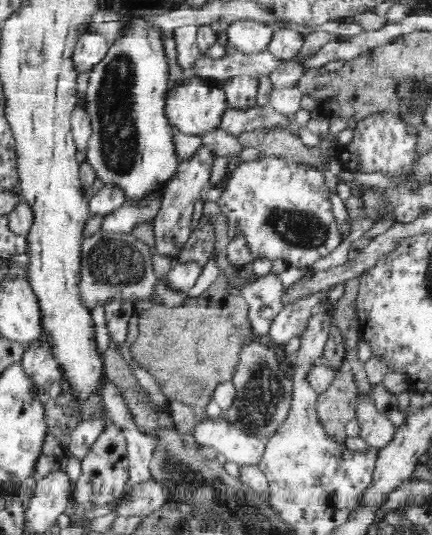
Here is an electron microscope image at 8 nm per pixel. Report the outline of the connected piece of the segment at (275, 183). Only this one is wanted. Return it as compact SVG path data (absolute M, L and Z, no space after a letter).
M263 155L257 160L240 163L221 183L222 194L216 203L226 216L227 234L230 239L246 234L257 259L280 258L290 266L310 268L343 243L324 174L311 165Z

